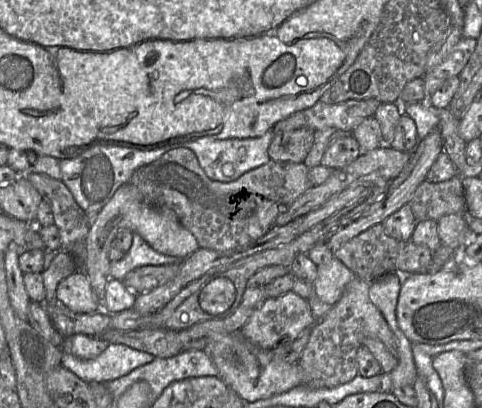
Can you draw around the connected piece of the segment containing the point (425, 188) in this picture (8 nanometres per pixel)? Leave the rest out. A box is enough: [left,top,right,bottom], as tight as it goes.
[408,175,466,222]

